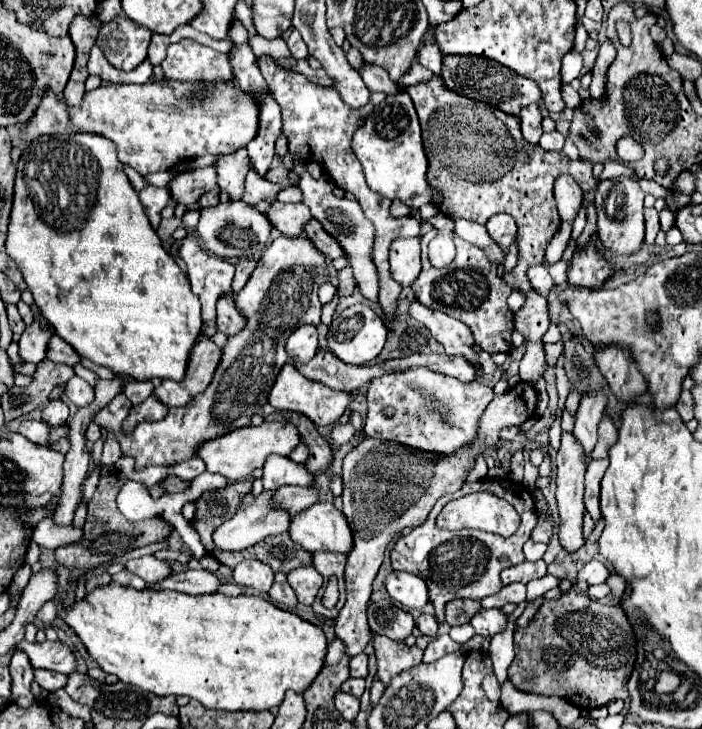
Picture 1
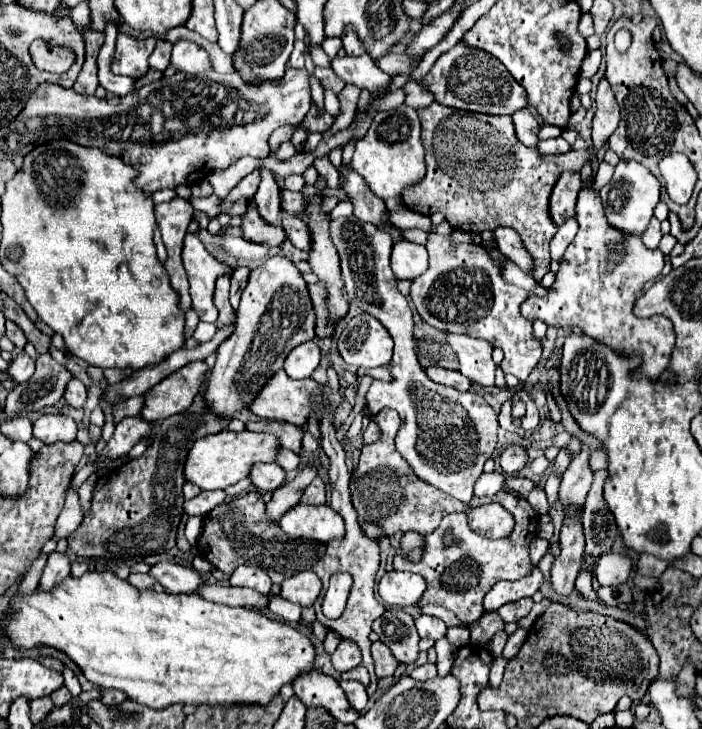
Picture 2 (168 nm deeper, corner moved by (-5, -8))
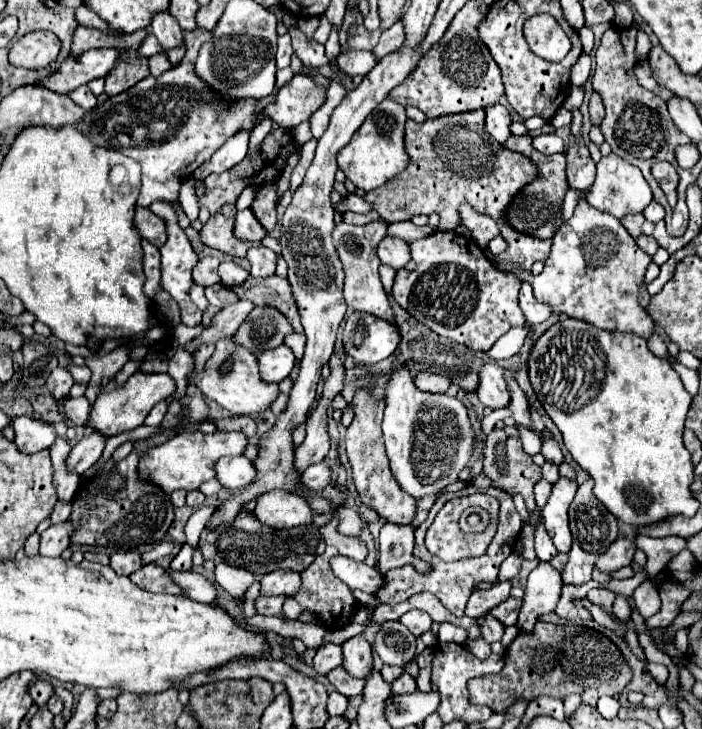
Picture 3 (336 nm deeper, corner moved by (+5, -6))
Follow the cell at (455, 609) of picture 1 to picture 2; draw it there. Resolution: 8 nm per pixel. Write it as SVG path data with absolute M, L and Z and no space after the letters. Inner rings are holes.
M492 612L492 614L484 614L484 618L480 622L476 622L476 626L470 626L470 640L474 644L482 644L486 646L492 636L500 630L504 630L504 620L498 616L498 612Z

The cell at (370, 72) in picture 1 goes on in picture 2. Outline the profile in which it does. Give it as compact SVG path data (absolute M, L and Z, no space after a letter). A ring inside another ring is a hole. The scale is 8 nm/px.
M364 52L358 58L352 58L352 56L338 58L338 56L334 56L330 64L332 64L332 70L346 84L354 84L354 86L366 88L370 92L376 92L390 82L390 74L382 74L382 70L374 64L374 60L370 58L368 52Z

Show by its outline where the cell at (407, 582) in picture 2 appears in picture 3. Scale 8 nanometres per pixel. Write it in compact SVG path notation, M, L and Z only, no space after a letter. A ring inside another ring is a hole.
M336 556L330 560L330 566L332 566L332 572L342 582L346 582L350 588L362 590L366 594L378 594L382 584L386 584L380 570L370 568L364 562L352 562L350 558Z

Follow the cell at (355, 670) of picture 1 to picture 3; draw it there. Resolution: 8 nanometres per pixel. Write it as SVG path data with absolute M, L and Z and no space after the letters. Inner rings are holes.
M338 666L334 668L330 674L328 674L328 680L334 684L334 688L344 694L344 696L354 696L354 694L360 694L362 692L362 684L364 680L362 678L354 678L350 676L350 672L346 672L346 668Z

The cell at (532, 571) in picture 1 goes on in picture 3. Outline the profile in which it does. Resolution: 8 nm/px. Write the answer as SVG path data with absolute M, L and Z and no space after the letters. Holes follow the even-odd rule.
M510 580L498 582L498 584L494 584L488 590L476 590L470 596L468 604L466 604L466 616L480 618L482 614L490 612L494 606L498 606L500 602L504 602L510 596L510 590L512 590L512 582Z

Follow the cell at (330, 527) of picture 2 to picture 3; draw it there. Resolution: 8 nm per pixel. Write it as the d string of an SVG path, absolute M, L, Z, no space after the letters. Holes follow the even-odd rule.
M270 490L258 498L254 508L256 518L262 524L272 528L294 528L312 524L314 512L310 512L310 504L296 494L286 490Z

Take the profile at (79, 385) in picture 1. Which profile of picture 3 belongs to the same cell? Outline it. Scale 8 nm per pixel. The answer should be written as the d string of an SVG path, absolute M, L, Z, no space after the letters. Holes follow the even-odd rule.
M56 368L50 378L46 380L46 388L50 390L50 394L56 398L56 400L64 400L68 394L70 394L70 388L72 388L74 380L72 380L72 374L64 368Z

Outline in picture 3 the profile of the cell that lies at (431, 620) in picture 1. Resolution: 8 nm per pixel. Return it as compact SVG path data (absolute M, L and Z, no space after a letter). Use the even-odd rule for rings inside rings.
M410 610L410 612L406 612L406 614L400 618L400 622L402 622L414 636L420 636L420 634L428 632L430 626L432 626L430 614L426 614L426 612L422 612L422 610Z

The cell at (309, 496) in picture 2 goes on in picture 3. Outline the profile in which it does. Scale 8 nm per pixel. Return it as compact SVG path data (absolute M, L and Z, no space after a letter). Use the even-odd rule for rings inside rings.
M324 462L312 464L302 474L302 486L316 492L316 494L322 492L322 488L328 486L328 484L330 484L330 468Z

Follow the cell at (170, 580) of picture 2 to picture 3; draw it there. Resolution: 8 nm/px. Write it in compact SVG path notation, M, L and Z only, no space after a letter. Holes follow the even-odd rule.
M172 568L166 570L168 576L172 578L174 584L178 584L184 594L190 598L190 600L196 600L196 602L214 602L216 598L216 590L214 586L206 580L206 576L194 572L194 570L184 570L184 572L172 572Z

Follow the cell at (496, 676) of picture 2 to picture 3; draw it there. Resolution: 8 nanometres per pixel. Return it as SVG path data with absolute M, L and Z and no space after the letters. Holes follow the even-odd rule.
M478 638L478 640L466 640L466 648L478 658L478 660L486 660L486 656L492 654L490 650L490 644L484 640L484 638Z

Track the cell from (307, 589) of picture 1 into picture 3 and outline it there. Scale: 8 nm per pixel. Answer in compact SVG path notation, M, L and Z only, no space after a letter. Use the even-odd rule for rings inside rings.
M276 570L262 578L262 594L264 596L296 596L302 584L302 578L298 572L288 570Z

